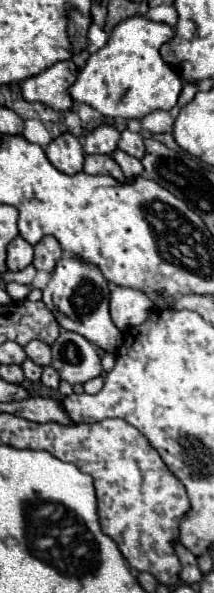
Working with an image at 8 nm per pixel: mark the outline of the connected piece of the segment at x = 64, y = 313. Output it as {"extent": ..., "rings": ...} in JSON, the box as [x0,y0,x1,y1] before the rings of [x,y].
{"extent":[43,255,123,353],"rings":[[[71,255],[61,257],[51,275],[51,281],[43,289],[43,303],[55,311],[61,327],[83,335],[109,353],[115,353],[121,347],[123,335],[109,315],[109,281],[103,277],[103,273],[99,273],[97,265]]]}

